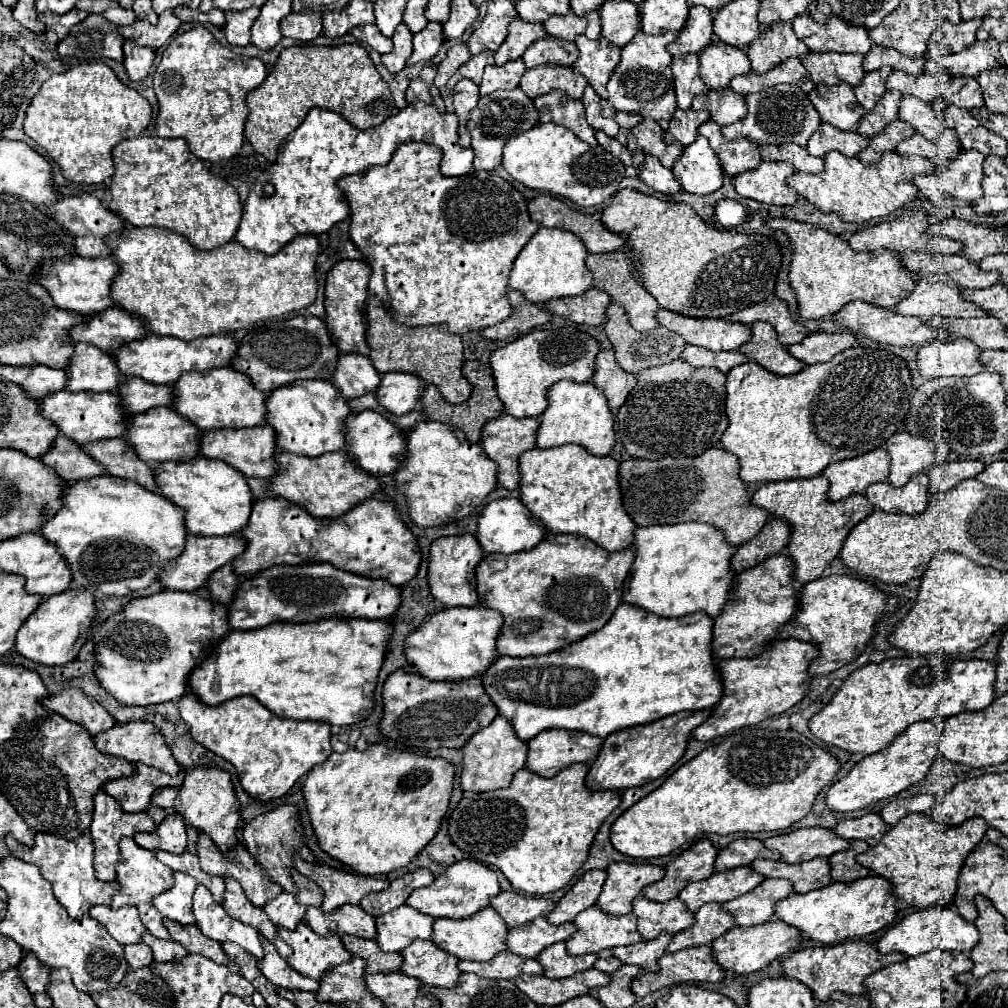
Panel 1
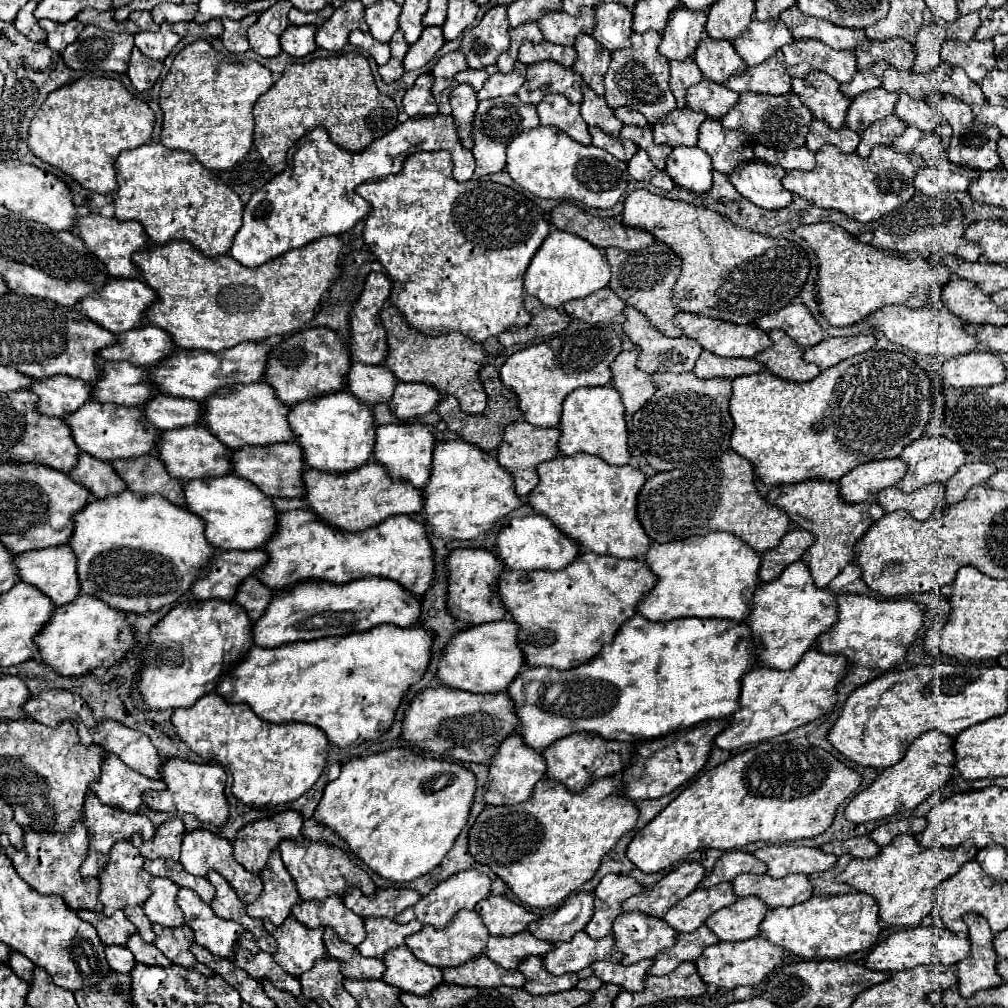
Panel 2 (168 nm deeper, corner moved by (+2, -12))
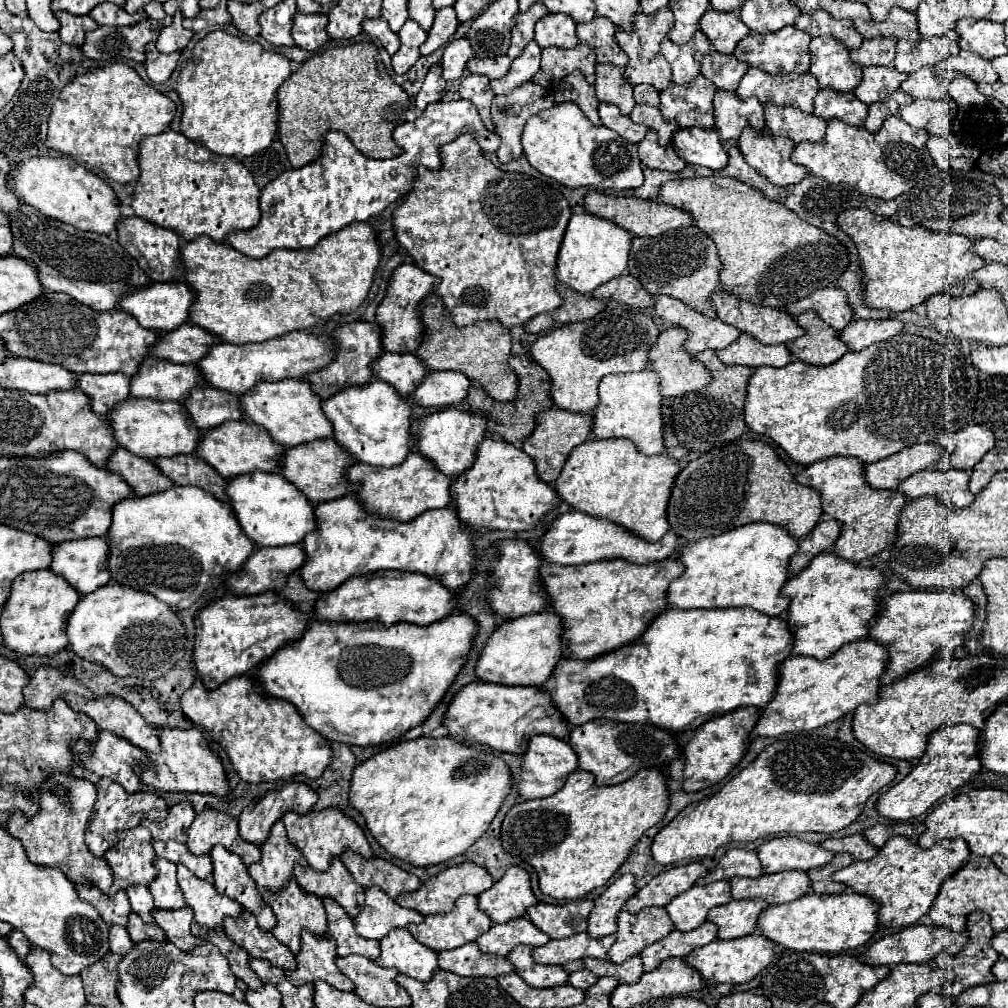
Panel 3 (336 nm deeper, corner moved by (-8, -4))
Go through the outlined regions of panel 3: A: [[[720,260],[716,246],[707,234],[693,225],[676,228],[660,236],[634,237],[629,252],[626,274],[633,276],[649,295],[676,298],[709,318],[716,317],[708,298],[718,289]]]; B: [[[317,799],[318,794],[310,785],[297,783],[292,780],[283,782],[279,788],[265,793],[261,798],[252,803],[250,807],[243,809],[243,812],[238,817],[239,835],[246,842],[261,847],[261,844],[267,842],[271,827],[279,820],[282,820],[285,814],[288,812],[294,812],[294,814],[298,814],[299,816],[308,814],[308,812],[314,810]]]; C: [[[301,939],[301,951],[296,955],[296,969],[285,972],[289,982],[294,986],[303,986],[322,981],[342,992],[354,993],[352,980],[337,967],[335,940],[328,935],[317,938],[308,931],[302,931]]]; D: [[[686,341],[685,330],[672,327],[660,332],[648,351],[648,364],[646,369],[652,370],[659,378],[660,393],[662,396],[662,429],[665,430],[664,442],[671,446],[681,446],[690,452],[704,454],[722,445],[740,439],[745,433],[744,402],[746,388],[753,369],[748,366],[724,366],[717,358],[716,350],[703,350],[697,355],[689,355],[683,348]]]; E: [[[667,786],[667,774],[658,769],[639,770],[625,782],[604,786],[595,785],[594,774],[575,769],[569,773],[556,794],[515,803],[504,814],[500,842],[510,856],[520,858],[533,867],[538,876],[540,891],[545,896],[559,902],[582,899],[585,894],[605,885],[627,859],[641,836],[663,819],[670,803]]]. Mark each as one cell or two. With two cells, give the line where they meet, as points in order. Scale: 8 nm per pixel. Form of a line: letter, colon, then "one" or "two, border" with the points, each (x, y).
A: one
B: one
C: one
D: two, border (694, 355), (693, 357), (709, 373), (710, 380), (703, 387), (696, 390), (663, 398)
E: one

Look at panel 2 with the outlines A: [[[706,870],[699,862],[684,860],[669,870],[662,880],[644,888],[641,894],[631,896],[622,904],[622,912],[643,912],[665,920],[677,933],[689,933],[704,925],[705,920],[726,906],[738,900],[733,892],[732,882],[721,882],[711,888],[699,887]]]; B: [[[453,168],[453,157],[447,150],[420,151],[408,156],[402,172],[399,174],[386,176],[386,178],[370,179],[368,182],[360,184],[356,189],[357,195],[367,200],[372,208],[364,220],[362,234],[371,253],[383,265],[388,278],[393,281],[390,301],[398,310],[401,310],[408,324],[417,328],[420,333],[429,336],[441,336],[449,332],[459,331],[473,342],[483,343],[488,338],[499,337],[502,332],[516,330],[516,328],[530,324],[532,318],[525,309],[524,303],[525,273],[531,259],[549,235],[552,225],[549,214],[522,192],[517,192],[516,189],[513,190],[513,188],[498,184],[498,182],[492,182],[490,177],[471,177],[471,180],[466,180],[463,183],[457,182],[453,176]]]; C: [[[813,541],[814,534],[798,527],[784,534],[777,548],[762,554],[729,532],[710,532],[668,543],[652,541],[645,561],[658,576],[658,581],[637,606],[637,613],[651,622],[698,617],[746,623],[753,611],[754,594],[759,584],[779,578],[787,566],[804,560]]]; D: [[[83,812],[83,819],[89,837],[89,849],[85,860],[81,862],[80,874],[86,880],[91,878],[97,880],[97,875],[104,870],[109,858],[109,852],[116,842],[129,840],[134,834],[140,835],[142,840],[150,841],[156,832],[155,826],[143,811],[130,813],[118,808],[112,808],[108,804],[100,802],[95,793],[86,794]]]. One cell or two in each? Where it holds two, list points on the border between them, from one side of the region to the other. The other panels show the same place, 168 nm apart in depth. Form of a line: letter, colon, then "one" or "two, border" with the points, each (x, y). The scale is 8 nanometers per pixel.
A: two, border (698, 887), (679, 899), (662, 918)
B: one
C: two, border (761, 554), (758, 577), (762, 581)
D: one

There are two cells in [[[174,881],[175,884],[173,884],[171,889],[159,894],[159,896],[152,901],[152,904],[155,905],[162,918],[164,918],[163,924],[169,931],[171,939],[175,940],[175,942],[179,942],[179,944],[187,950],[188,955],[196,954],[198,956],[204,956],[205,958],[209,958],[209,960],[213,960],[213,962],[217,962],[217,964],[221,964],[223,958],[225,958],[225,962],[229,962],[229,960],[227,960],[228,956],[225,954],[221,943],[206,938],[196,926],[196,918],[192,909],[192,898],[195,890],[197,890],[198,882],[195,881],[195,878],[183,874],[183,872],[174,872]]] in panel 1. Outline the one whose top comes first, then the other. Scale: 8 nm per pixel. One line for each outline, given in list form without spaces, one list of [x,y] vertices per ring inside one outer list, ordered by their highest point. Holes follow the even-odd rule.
[[[174,872],[174,881],[173,887],[154,898],[152,904],[164,919],[171,919],[187,926],[196,925],[192,898],[198,882],[183,872]]]
[[[163,919],[163,924],[169,931],[171,939],[179,942],[187,950],[188,955],[204,956],[217,964],[221,964],[223,958],[225,962],[229,962],[221,943],[206,938],[196,925],[178,924],[171,919]]]

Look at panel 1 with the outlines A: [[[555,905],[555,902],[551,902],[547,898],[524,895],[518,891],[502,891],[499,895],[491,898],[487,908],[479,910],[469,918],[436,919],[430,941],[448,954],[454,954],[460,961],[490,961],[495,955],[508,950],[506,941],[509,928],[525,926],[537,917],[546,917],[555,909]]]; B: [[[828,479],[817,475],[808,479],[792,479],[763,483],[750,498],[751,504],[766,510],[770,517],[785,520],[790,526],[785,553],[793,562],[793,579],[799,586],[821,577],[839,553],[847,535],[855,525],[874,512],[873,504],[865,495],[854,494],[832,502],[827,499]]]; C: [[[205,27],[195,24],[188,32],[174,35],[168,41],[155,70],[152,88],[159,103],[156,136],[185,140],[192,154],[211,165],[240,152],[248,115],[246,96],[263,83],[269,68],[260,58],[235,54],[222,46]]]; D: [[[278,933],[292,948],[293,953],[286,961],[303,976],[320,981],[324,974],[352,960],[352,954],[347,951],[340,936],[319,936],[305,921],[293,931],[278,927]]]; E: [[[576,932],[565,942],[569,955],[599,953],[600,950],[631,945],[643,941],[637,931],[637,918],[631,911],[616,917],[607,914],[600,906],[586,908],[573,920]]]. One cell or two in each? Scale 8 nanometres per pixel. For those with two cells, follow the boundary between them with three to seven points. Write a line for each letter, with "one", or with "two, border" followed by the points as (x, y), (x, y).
A: two, border (490, 905), (499, 916), (509, 927)
B: one
C: one
D: one
E: one

